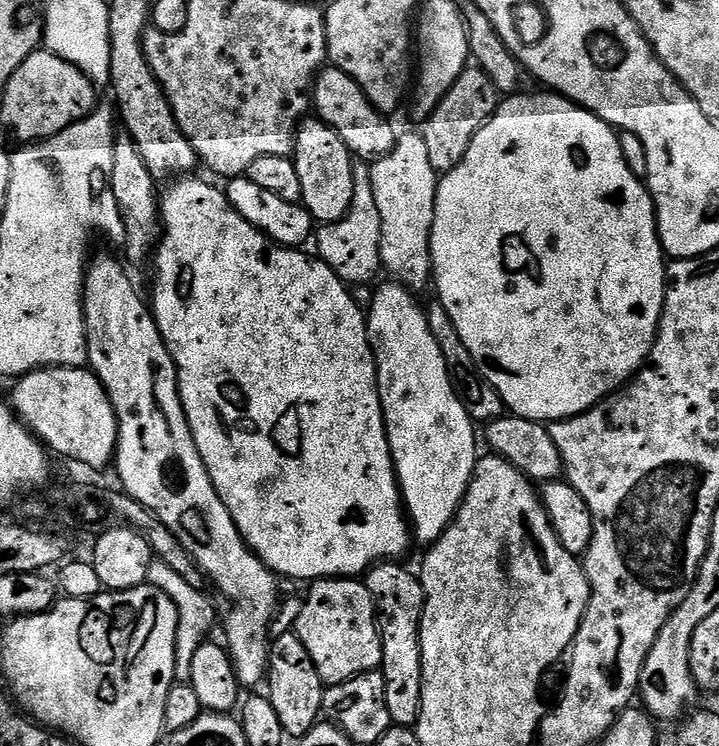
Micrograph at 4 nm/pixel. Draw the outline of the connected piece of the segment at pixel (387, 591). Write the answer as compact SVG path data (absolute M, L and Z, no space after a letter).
M400 562L373 564L366 573L366 583L376 604L376 619L380 626L382 662L380 668L386 682L386 710L390 710L393 725L412 726L420 719L422 706L422 650L420 649L420 619L424 613L424 588L415 571L403 568Z

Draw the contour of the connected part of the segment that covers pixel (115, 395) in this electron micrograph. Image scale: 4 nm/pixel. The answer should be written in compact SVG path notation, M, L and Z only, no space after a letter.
M96 256L93 260L91 257L87 265L84 273L84 325L88 331L87 363L108 392L112 409L116 412L118 431L114 469L122 476L125 492L142 502L142 506L150 509L162 522L166 522L174 538L178 538L178 542L190 550L205 577L211 583L213 580L217 590L232 603L228 608L228 621L224 624L224 632L228 635L228 655L236 667L236 677L241 685L256 684L259 680L261 683L268 671L272 621L282 600L282 595L276 589L278 577L252 553L234 518L230 518L230 510L226 510L222 498L218 498L218 490L214 490L214 482L210 482L202 454L198 454L196 439L180 401L180 390L176 386L176 364L164 345L162 334L152 317L152 309L145 297L143 300L136 293L127 270L112 256Z

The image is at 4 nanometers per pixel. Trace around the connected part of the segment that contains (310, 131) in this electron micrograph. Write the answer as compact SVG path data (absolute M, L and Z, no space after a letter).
M308 118L296 130L294 159L302 182L301 201L317 225L337 223L354 199L354 157L336 129L319 118Z

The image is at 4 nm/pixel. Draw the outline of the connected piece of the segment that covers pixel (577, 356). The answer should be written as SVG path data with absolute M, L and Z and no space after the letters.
M512 94L497 107L496 113L474 134L474 142L470 142L470 150L454 166L454 170L443 173L436 186L436 209L434 210L434 226L432 227L432 279L434 289L438 295L438 302L450 314L450 322L454 322L454 330L458 330L458 338L466 342L466 350L474 358L478 370L498 390L505 409L511 415L521 416L523 420L537 422L555 422L568 420L571 416L582 414L594 407L599 400L605 400L612 393L624 387L641 368L644 367L652 347L656 341L656 333L660 331L660 316L664 313L664 289L666 287L666 253L660 246L660 234L656 230L656 203L652 201L652 194L648 191L645 181L634 175L630 166L626 166L626 158L622 158L622 146L617 129L598 118L590 110L580 107L572 100L559 94L544 94L548 96L524 96L525 94Z

